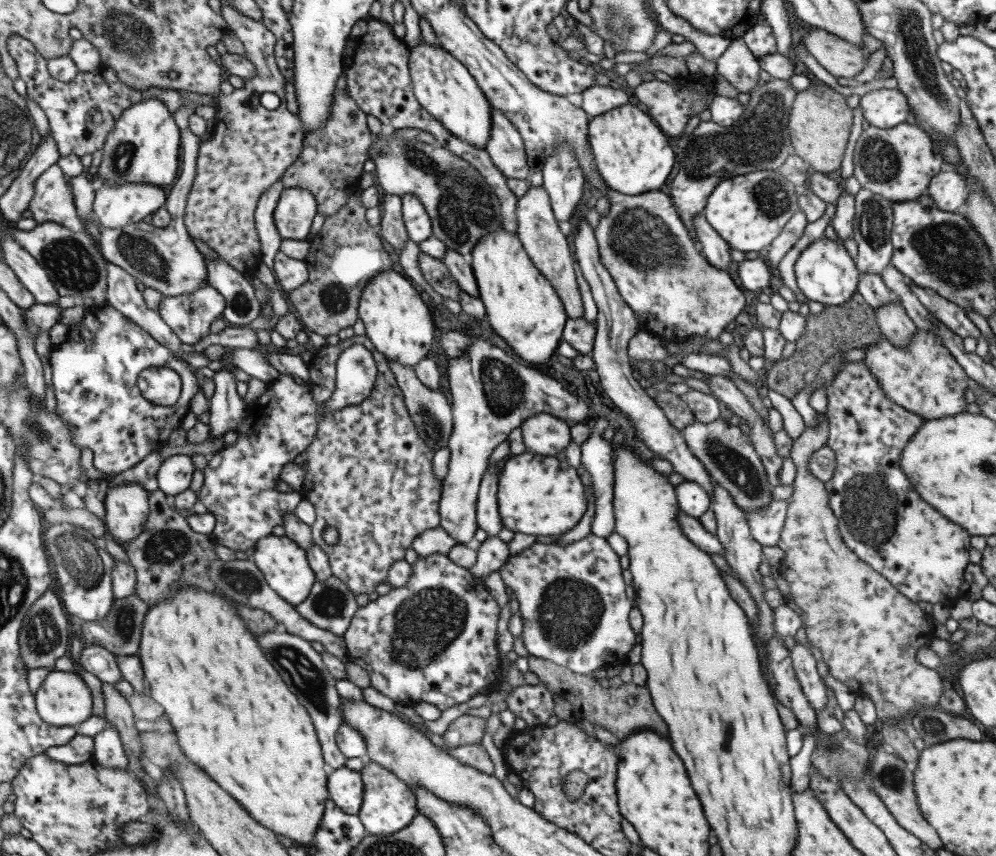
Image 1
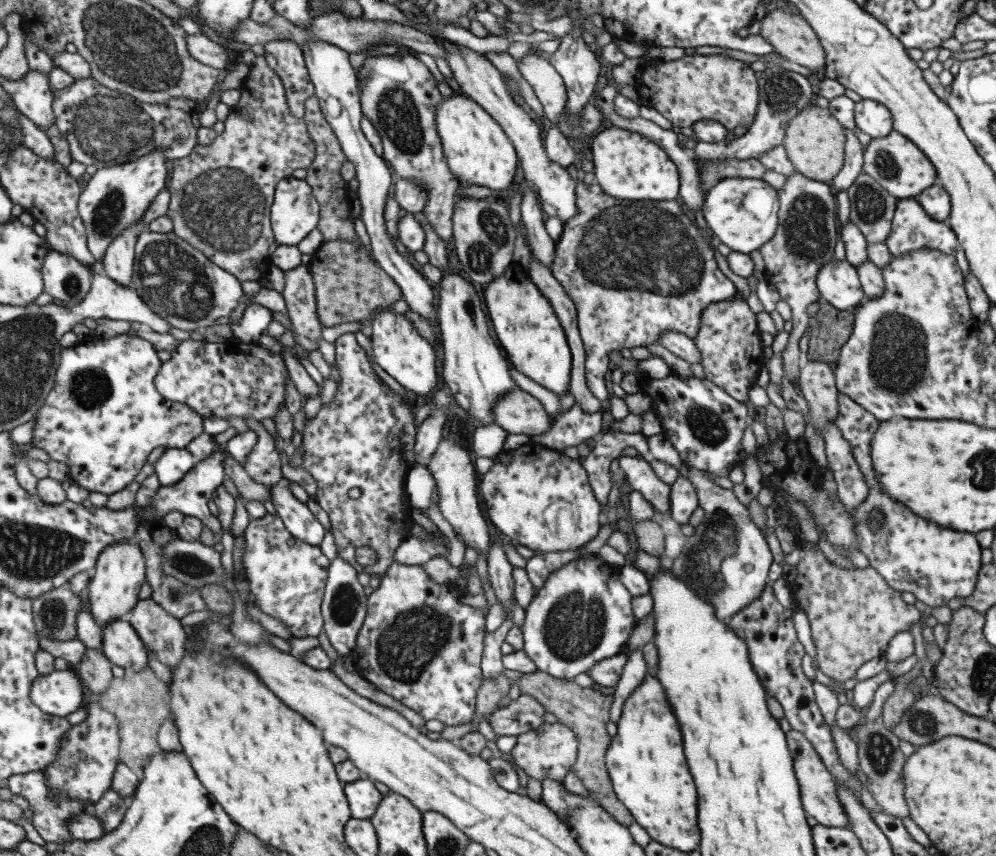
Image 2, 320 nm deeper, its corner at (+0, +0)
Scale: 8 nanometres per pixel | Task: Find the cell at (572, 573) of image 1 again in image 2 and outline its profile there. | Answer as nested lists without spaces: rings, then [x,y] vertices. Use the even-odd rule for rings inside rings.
[[[598,556],[583,560],[579,557],[563,564],[555,572],[549,573],[547,580],[538,588],[534,597],[524,609],[522,632],[522,651],[533,661],[537,670],[559,679],[572,679],[585,672],[599,660],[621,652],[636,619],[630,605],[631,595],[618,580],[619,568],[607,564]]]

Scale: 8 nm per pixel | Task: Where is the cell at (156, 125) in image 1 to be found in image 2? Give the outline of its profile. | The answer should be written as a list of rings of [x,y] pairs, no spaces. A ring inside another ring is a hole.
[[[154,150],[135,160],[116,164],[111,168],[97,168],[79,193],[76,204],[78,215],[84,224],[86,247],[94,261],[101,263],[103,253],[115,236],[136,224],[145,214],[153,197],[165,186],[168,154]]]

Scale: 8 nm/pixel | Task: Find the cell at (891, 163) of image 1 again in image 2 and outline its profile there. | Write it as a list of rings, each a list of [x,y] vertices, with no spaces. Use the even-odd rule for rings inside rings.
[[[891,132],[881,138],[872,138],[864,147],[862,172],[876,180],[896,199],[911,199],[936,181],[936,172],[929,159],[902,134]]]

